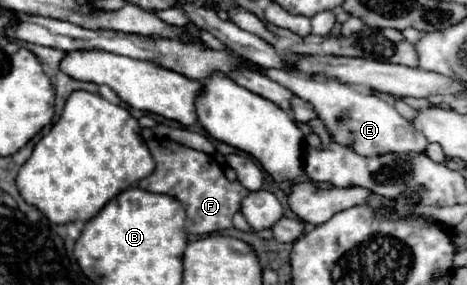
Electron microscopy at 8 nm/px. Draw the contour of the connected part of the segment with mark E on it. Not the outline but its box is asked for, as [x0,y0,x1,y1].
[258,67,428,157]

